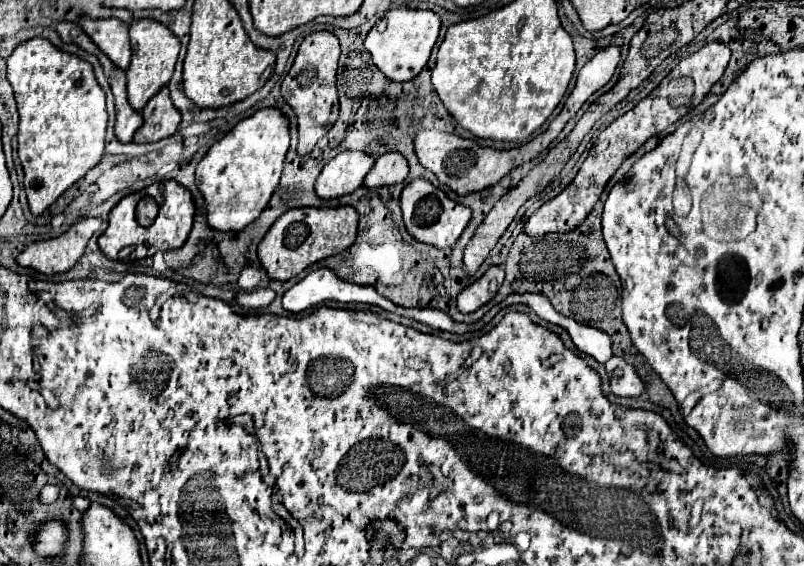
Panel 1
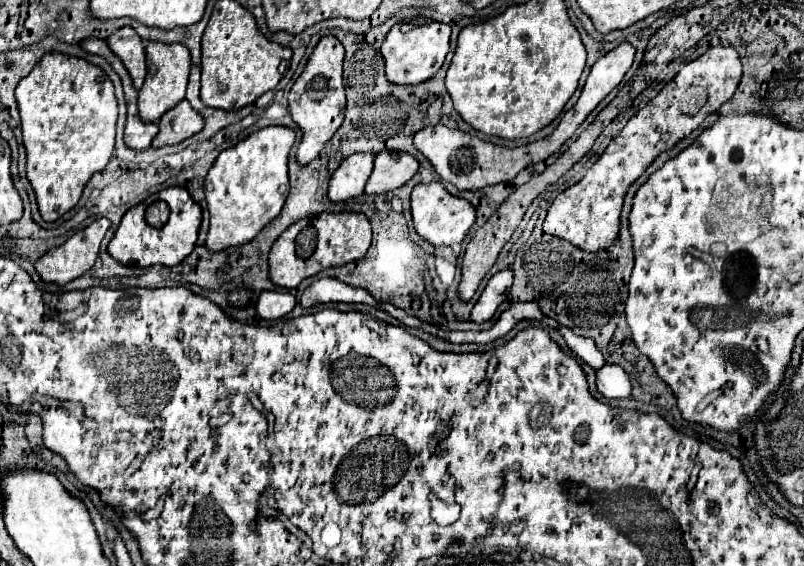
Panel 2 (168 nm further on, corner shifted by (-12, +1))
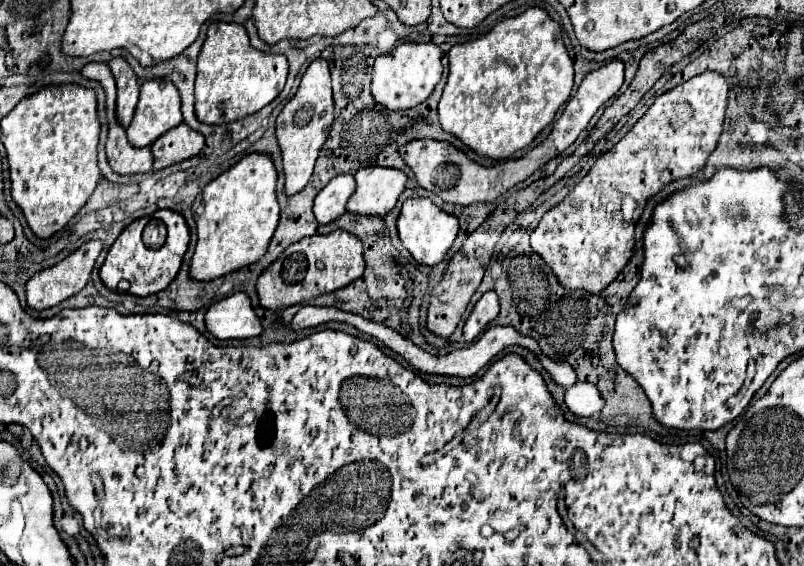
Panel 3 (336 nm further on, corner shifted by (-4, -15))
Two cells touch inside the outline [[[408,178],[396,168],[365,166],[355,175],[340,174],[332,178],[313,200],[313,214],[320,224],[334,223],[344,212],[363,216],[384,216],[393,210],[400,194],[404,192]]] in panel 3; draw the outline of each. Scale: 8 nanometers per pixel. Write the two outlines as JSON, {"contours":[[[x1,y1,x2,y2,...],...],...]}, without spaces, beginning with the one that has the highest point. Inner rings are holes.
{"contours":[[[365,166,354,175,356,188,346,211,363,216,384,216,393,210,408,178,396,168]],[[351,174,332,178,313,200,313,214,320,224,334,223,346,211,350,196,354,194,356,179]]]}

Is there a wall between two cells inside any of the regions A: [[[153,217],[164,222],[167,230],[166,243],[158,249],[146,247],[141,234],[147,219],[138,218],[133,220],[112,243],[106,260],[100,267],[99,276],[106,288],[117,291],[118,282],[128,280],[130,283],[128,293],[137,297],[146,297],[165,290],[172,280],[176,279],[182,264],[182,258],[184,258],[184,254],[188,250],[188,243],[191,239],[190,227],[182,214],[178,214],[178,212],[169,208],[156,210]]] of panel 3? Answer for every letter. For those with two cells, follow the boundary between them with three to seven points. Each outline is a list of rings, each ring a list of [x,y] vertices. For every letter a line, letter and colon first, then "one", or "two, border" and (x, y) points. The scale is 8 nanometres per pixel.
A: one

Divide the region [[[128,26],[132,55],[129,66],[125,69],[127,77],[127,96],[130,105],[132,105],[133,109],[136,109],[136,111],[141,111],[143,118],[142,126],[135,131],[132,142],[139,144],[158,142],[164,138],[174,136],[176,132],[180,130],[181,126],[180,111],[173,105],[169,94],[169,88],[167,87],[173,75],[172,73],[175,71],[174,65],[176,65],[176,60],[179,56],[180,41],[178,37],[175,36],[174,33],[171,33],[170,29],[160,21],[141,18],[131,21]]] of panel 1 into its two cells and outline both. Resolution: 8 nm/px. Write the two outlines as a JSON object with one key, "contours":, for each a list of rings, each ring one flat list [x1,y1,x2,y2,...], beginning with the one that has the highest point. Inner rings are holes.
{"contours":[[[141,18,131,21,128,26,132,55,129,66,125,69,127,96,133,109,142,112,148,100,152,99,160,91,160,88,170,82,172,73,175,71,174,65,176,65,179,56,180,41,160,21]],[[167,85,148,100,142,109,142,126,135,131,132,142,158,142,180,130,181,114,173,105]]]}

